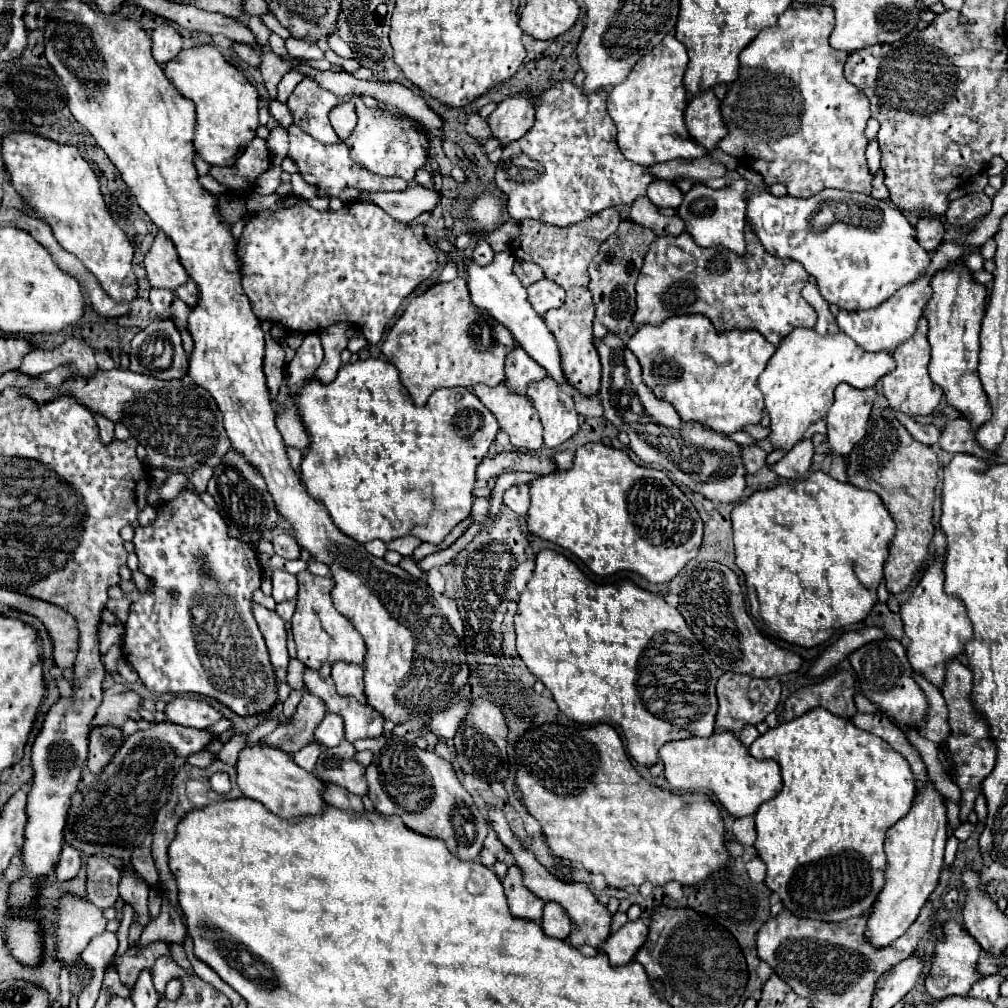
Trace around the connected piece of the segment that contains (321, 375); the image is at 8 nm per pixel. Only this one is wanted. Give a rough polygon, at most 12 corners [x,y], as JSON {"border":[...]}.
{"border":[[340,321],[318,333],[324,361],[314,373],[328,383],[342,365],[354,325]]}

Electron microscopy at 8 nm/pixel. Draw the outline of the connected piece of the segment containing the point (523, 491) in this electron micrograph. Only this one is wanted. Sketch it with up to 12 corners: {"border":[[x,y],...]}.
{"border":[[514,485],[504,493],[504,505],[526,515],[528,485]]}

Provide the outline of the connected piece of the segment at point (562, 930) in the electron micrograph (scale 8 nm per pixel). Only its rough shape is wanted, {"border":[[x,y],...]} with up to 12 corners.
{"border":[[546,903],[542,929],[548,937],[568,939],[572,925],[564,907]]}

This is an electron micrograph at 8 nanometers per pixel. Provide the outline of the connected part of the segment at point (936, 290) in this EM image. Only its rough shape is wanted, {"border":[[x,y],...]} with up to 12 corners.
{"border":[[964,259],[938,271],[926,305],[930,377],[978,429],[988,289]]}

